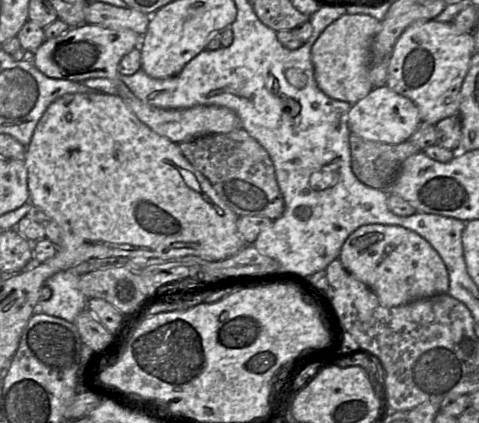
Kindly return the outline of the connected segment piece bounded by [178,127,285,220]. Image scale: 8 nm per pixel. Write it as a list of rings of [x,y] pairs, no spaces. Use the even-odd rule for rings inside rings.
[[[242,127],[229,133],[204,135],[178,145],[188,162],[209,180],[218,196],[239,217],[261,216],[276,220],[284,213],[285,202],[273,162],[267,151]]]

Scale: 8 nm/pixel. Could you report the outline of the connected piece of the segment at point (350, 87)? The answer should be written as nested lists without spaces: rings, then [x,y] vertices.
[[[345,14],[319,35],[311,49],[311,61],[317,86],[327,96],[353,105],[373,90],[369,80],[369,56],[379,26],[380,21],[371,15]]]

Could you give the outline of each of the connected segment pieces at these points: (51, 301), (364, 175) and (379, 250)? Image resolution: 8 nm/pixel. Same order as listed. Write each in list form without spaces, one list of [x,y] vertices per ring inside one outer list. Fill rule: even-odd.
[[[72,268],[59,271],[47,279],[46,285],[52,295],[46,301],[39,301],[37,311],[75,323],[88,301],[80,289],[80,275]]]
[[[350,133],[351,168],[366,186],[387,190],[397,176],[403,162],[419,149],[411,142],[386,144],[370,141]]]
[[[360,226],[344,242],[338,260],[353,277],[365,284],[385,307],[399,307],[445,294],[449,289],[448,271],[437,251],[423,237],[400,226]]]

